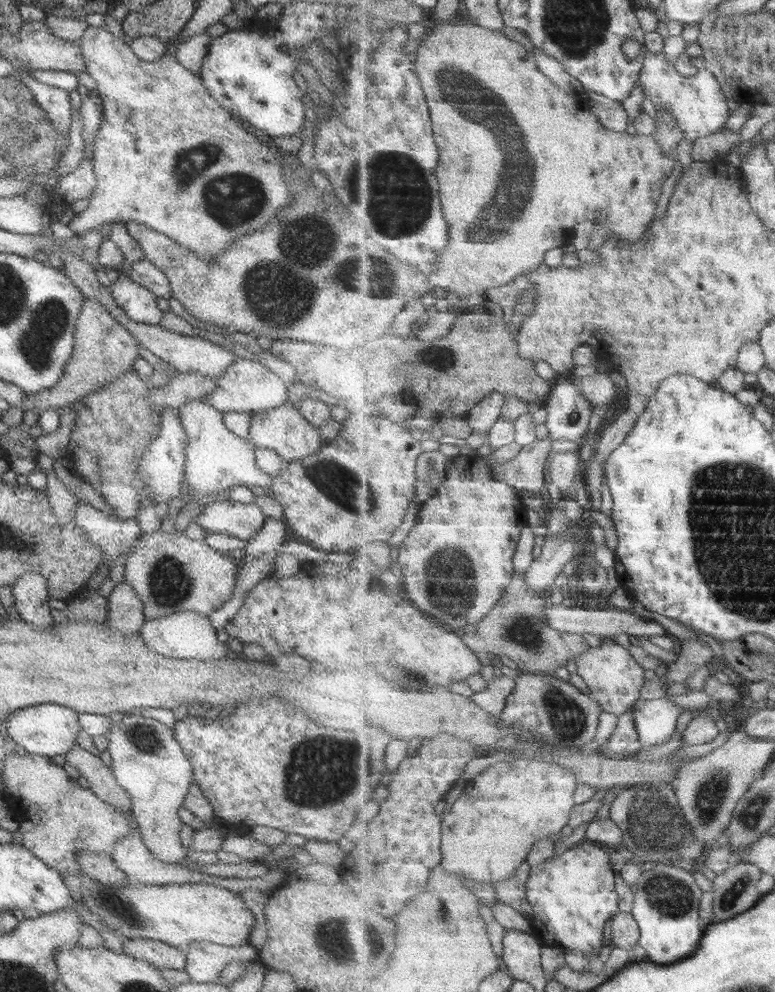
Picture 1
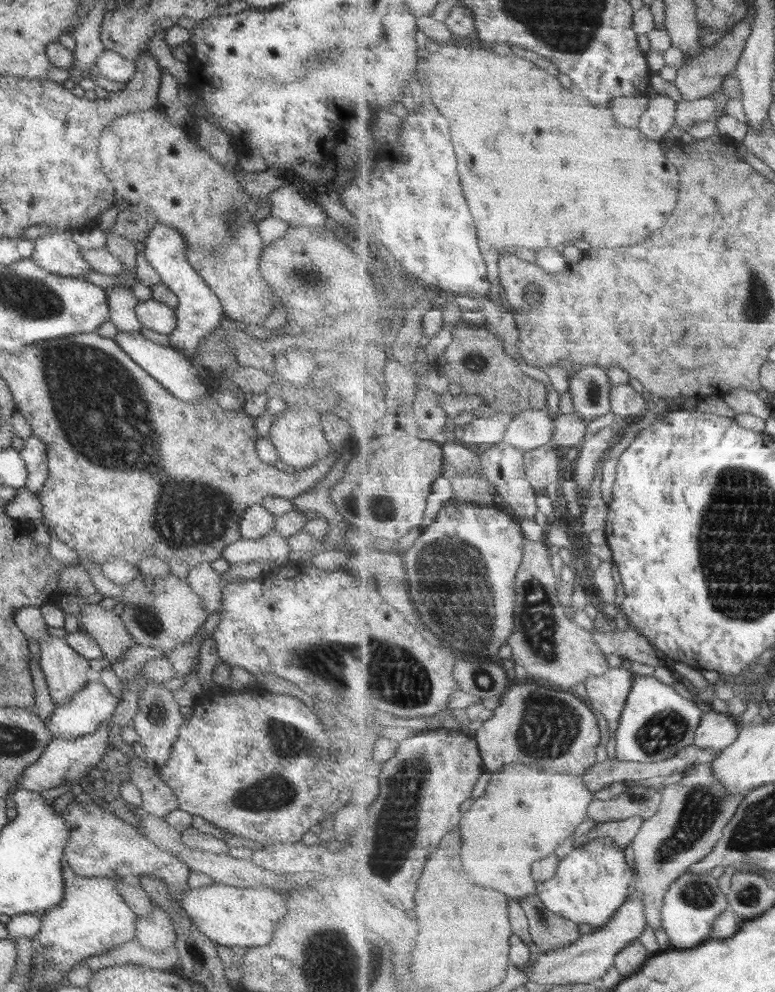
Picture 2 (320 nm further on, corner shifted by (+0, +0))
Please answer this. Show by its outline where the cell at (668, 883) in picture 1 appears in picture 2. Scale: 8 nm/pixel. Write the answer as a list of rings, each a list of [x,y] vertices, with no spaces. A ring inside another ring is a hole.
[[[688,871],[670,885],[663,899],[661,926],[669,938],[669,944],[675,948],[695,948],[711,936],[713,922],[729,908],[728,895],[721,892],[717,878],[713,878],[710,873]]]

